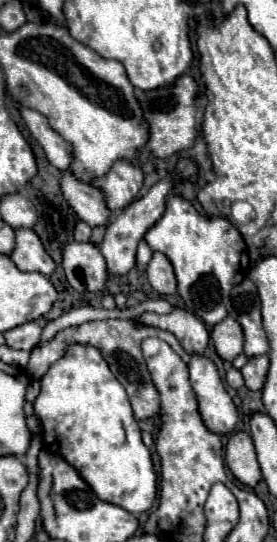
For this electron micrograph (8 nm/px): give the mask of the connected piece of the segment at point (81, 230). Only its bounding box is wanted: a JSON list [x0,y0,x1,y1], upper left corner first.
[74,220,92,242]

